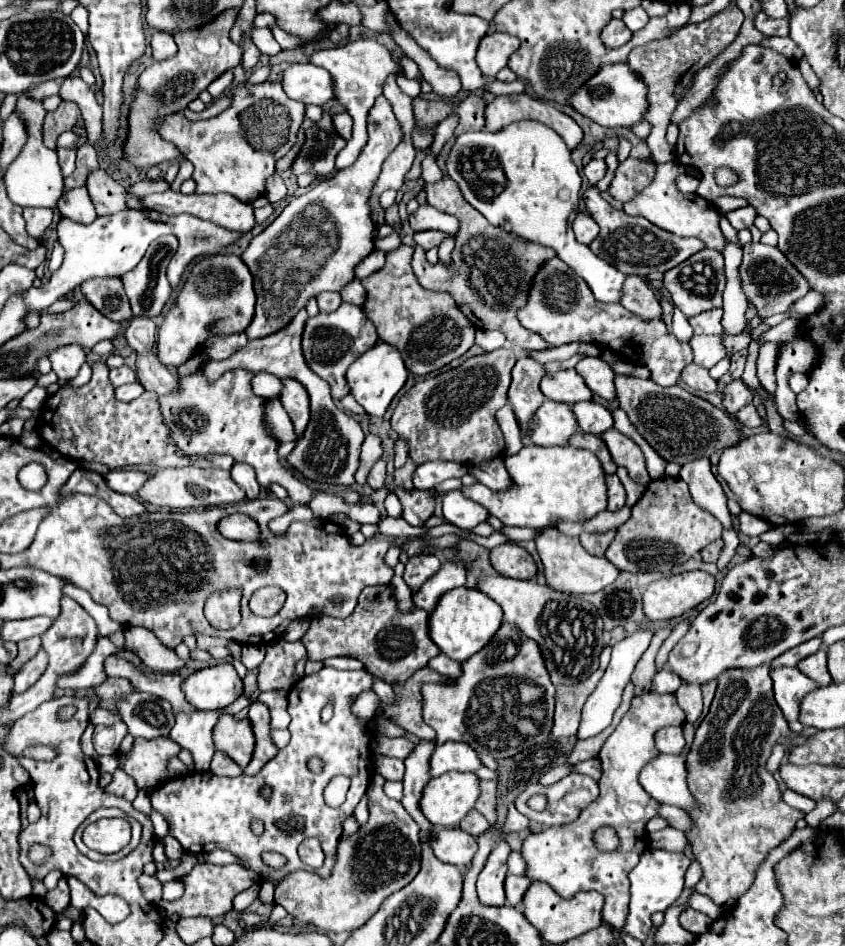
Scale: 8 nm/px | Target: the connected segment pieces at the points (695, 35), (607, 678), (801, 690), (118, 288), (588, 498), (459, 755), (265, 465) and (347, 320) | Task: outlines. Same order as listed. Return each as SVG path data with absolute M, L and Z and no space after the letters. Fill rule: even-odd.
M731 3L727 9L723 9L721 13L717 13L715 17L707 21L685 25L683 29L675 31L671 39L649 41L647 45L635 47L629 53L629 67L643 79L643 83L647 83L649 107L647 107L647 115L643 117L643 121L651 125L651 133L645 141L651 149L655 163L667 163L675 159L673 147L665 141L665 129L671 121L675 105L681 99L681 95L691 87L693 75L735 39L743 21L744 15L741 14L741 9L737 7L737 3Z
M635 631L633 635L621 639L617 645L613 645L613 653L611 653L611 661L609 661L609 667L603 675L603 679L599 681L599 687L589 695L585 707L583 707L583 715L581 715L581 723L579 723L579 729L577 729L577 739L583 741L583 739L589 739L589 737L595 737L599 735L603 729L607 729L611 725L611 719L613 719L613 713L615 709L619 707L621 703L621 693L625 689L625 685L629 683L631 679L631 673L637 665L637 661L641 659L641 655L645 653L645 649L649 647L653 639L653 631Z
M775 667L771 669L775 701L781 707L787 721L797 721L801 699L817 687L815 681L805 677L795 667Z
M119 277L89 279L87 283L81 283L81 293L93 307L97 307L99 313L111 321L125 321L133 317Z
M525 445L517 455L505 457L513 485L507 491L491 491L485 485L459 487L467 499L489 509L509 527L549 527L559 521L587 521L607 507L605 473L599 459L575 447Z
M447 741L435 747L429 763L429 775L439 777L447 771L475 771L479 767L481 761L477 753L465 741Z
M245 369L227 371L215 383L209 383L207 379L203 379L203 375L181 377L181 393L159 397L163 423L171 429L177 447L185 455L227 453L235 461L251 465L257 473L257 481L261 487L279 483L287 489L293 503L307 505L313 499L315 489L299 481L291 471L283 467L277 455L279 443L271 435L267 419L263 419L263 403L267 403L267 399L257 397L251 391L251 377L253 373Z
M341 303L339 309L333 313L317 313L315 317L307 319L301 347L303 347L303 357L307 359L311 371L315 371L321 379L325 379L331 385L333 399L339 399L349 393L349 385L345 381L347 367L375 343L377 343L377 333L373 323L365 317L365 313L355 305Z

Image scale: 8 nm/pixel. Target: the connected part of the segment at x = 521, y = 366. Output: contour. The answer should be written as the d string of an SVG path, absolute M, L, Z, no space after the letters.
M523 355L517 359L513 373L511 373L511 387L509 387L509 403L515 409L515 415L521 423L523 435L527 437L527 427L537 411L543 405L545 397L539 391L539 381L545 375L543 365L533 361L531 357Z

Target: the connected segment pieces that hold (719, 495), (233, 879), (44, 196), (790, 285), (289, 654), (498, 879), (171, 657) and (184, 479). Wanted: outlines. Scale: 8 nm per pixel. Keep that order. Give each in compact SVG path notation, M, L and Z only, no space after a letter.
M699 457L691 463L685 463L679 471L679 479L683 479L689 485L689 491L695 499L695 503L703 505L705 511L715 515L725 529L731 527L731 515L727 509L727 499L725 493L711 473L711 463L709 457Z
M199 863L193 867L189 875L183 877L185 881L185 893L181 899L173 903L157 903L159 911L167 919L169 915L177 913L179 917L219 917L233 909L233 897L239 891L249 889L251 885L259 885L261 877L255 875L251 869L245 869L241 865L211 865L211 863Z
M19 93L13 113L19 115L19 119L23 119L23 125L27 125L27 143L23 145L23 151L17 155L17 159L11 163L11 167L7 167L7 173L3 177L7 195L19 207L51 207L55 211L57 201L65 191L65 183L63 183L61 167L57 163L57 153L43 145L41 129L43 129L43 119L45 119L47 111L41 101L29 97L25 93Z
M747 243L743 245L743 261L739 265L739 277L741 277L741 285L743 285L743 293L747 297L749 303L753 303L753 307L757 309L759 317L771 317L775 313L783 313L781 311L781 299L777 299L777 294L781 292L789 292L789 305L793 301L797 301L799 297L803 297L809 291L807 281L801 277L801 273L797 273L797 269L789 263L789 277L785 277L785 273L781 273L779 261L775 259L783 259L785 255L777 249L777 247L769 247L763 243Z
M275 639L267 645L267 655L263 663L259 665L257 673L257 685L259 691L267 689L289 689L291 683L295 681L293 669L299 659L307 655L301 640L287 642L285 639Z
M499 843L491 855L485 861L485 867L481 869L477 877L477 897L483 905L489 907L501 907L505 905L505 891L503 891L503 881L507 873L507 855L509 855L509 845Z
M127 627L125 633L125 647L135 651L137 657L151 667L157 673L171 673L179 671L185 661L177 657L177 653L169 647L163 647L163 643L155 637L153 631L145 627Z
M195 465L189 467L165 467L155 469L149 473L149 479L139 489L139 499L169 511L185 511L185 509L197 509L197 507L215 507L215 505L233 505L245 499L245 493L239 489L239 485L231 479L227 471L219 469L201 469Z

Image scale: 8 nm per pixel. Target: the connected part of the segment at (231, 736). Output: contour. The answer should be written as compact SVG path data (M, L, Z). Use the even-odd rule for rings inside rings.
M223 715L213 731L213 741L219 751L225 751L235 763L247 767L253 753L253 731L249 721L235 721L231 715Z

